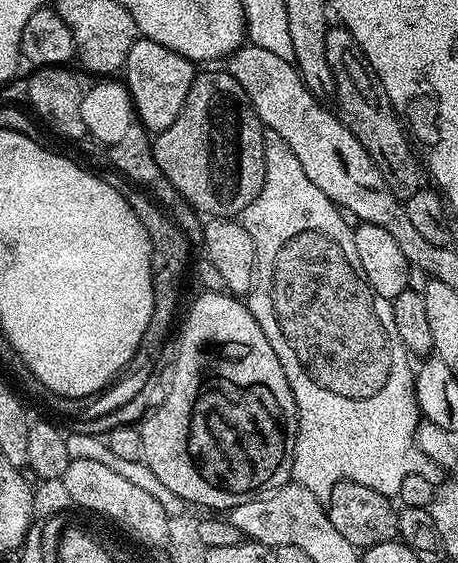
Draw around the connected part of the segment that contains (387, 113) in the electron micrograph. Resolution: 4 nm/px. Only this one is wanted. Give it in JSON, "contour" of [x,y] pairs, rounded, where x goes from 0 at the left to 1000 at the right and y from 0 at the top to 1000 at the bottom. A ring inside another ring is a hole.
{"contour":[[[723,48],[714,55],[714,112],[723,112],[723,126],[731,133],[731,194],[745,217],[766,231],[775,247],[784,247],[784,254],[793,254],[801,275],[810,275],[819,297],[828,297],[856,343],[878,353],[891,350],[915,334],[910,286],[902,281],[904,259],[895,238],[858,192],[828,133],[819,133],[810,112],[801,112],[793,91],[775,76],[766,53]]]}

